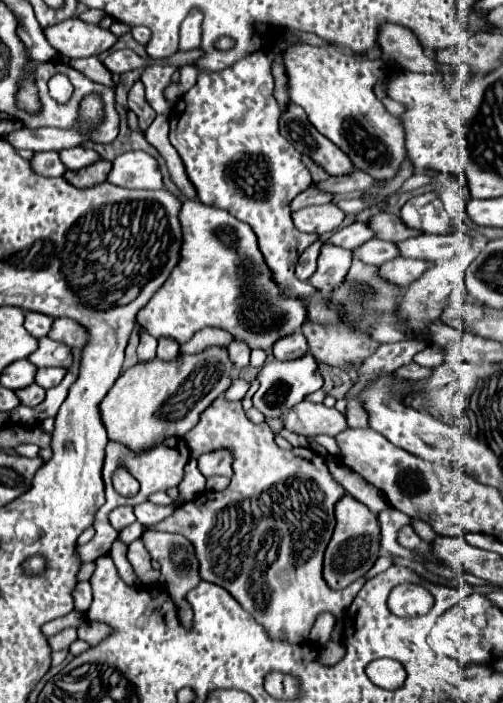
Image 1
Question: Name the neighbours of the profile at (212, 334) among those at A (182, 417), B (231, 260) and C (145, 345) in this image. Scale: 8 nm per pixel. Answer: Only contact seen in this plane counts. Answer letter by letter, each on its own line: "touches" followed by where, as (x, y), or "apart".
A: touches (203, 350)
B: touches (208, 326)
C: apart

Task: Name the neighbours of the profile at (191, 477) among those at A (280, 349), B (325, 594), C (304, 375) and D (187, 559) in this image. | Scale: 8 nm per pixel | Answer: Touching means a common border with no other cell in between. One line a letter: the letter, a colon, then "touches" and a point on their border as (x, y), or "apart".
A: apart
B: touches (193, 498)
C: apart
D: apart

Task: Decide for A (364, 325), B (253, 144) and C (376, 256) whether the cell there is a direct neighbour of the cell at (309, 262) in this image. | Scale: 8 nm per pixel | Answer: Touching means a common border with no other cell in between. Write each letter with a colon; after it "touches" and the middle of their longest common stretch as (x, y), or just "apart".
A: apart
B: touches (297, 262)
C: apart

